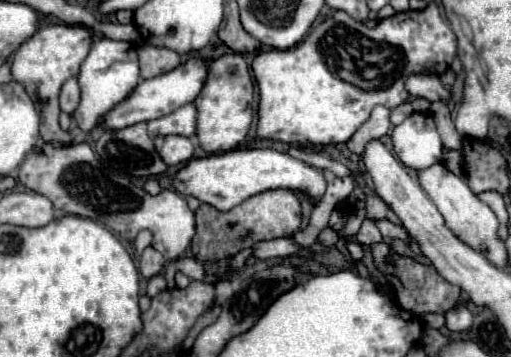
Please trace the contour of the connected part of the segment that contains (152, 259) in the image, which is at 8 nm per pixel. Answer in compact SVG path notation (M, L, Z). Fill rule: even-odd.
M145 248L143 256L141 256L141 262L139 262L139 272L145 276L145 278L153 278L157 274L161 274L165 268L165 258L155 250L155 248Z

